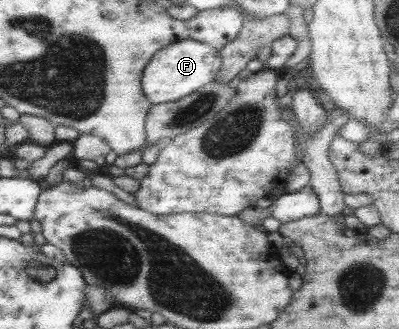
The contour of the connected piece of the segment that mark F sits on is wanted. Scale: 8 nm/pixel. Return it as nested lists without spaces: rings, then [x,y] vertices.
[[[184,39],[158,51],[144,67],[142,92],[152,105],[168,104],[186,98],[216,79],[221,69],[218,50],[192,39]]]

